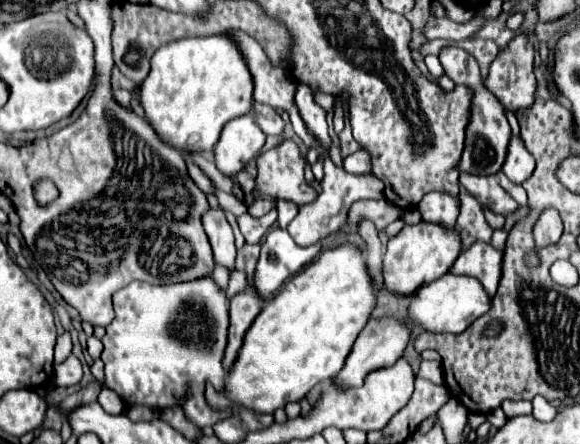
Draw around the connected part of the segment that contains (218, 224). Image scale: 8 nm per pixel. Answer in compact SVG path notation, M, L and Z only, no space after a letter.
M209 209L207 213L203 213L203 227L209 237L215 261L233 271L235 269L235 241L233 241L231 225L225 219L225 211Z

